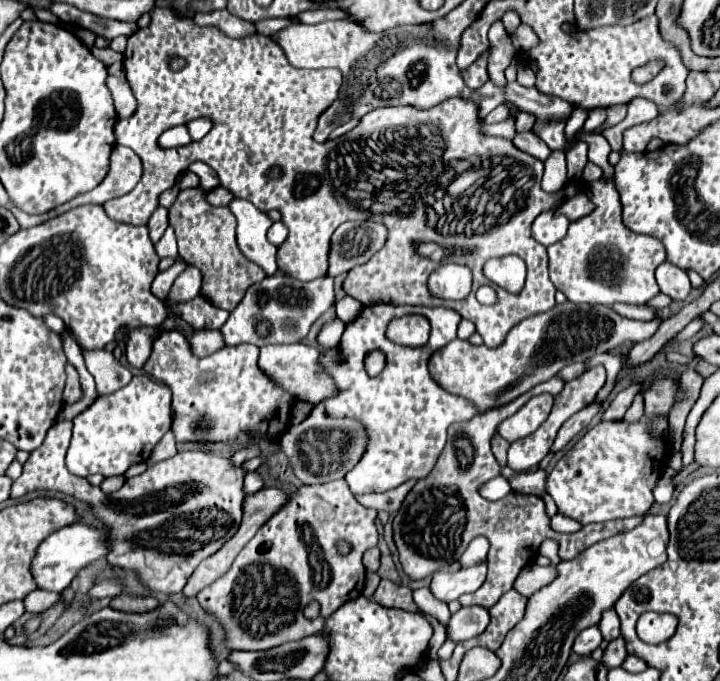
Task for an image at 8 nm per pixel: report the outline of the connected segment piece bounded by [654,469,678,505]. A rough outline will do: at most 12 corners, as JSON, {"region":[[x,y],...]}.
{"region":[[666,469],[654,489],[656,503],[664,505],[672,499],[674,487],[670,479],[678,471]]}

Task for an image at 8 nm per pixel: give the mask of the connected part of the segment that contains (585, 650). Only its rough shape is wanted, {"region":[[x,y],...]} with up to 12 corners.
{"region":[[588,627],[576,637],[574,653],[586,657],[602,641],[598,627]]}

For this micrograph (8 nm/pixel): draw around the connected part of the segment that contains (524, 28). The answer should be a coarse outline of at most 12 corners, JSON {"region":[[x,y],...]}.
{"region":[[520,25],[514,35],[514,47],[530,49],[538,43],[528,25]]}

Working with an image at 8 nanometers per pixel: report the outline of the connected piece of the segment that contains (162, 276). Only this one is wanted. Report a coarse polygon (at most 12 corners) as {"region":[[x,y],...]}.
{"region":[[178,259],[152,281],[152,293],[164,301],[178,273],[188,263]]}

